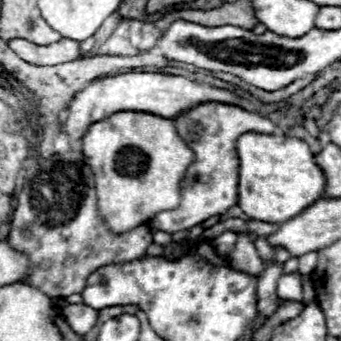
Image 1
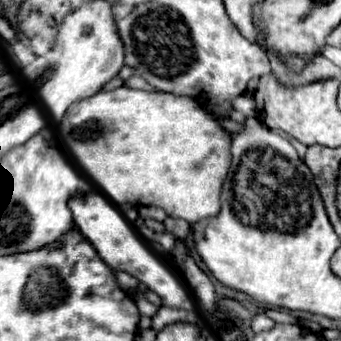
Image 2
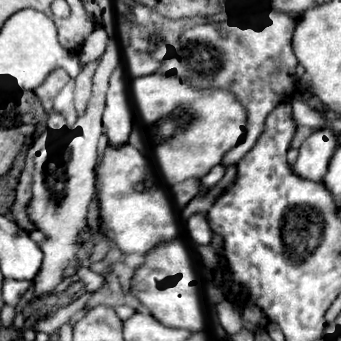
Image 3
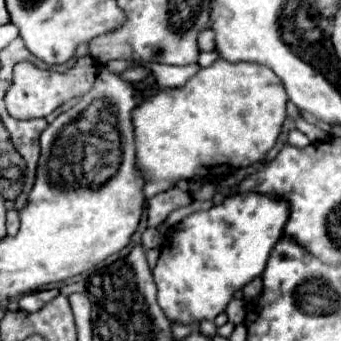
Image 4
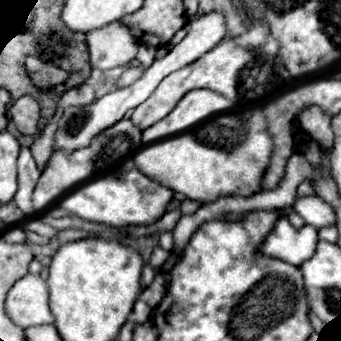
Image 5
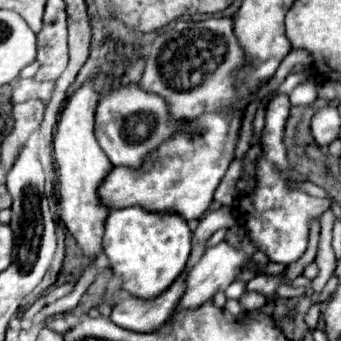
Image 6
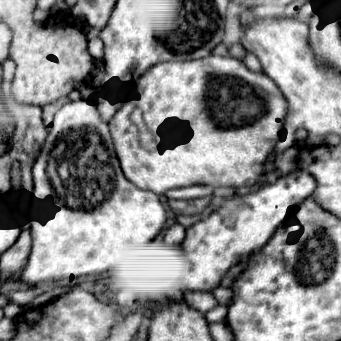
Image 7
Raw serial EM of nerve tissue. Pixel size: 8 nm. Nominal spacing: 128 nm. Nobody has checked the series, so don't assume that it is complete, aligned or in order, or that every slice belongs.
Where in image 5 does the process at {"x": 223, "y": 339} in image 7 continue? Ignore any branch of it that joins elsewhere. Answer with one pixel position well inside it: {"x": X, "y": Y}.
{"x": 144, "y": 337}

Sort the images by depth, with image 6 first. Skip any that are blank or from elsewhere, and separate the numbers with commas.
6, 1, 3, 5, 7, 2, 4

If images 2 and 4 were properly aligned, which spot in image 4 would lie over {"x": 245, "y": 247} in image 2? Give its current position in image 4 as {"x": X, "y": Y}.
{"x": 103, "y": 220}

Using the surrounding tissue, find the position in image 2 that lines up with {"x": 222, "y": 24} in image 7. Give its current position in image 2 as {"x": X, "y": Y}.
{"x": 121, "y": 55}

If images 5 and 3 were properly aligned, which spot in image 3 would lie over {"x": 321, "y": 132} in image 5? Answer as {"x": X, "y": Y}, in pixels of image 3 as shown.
{"x": 284, "y": 63}

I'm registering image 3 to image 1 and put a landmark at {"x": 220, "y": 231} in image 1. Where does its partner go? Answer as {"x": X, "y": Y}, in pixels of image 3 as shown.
{"x": 203, "y": 226}

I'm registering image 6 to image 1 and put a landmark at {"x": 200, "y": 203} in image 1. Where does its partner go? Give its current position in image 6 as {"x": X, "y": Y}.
{"x": 189, "y": 191}

